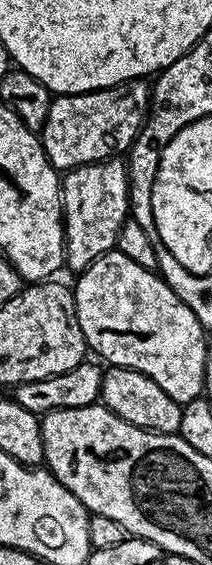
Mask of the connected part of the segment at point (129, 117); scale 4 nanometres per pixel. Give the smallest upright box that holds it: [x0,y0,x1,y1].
[41,78,149,170]

